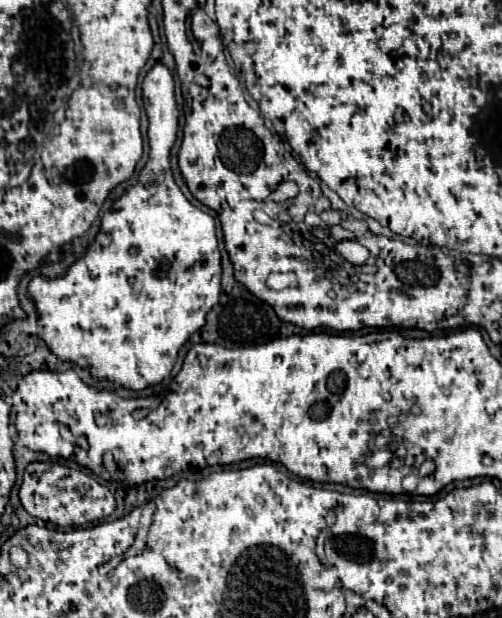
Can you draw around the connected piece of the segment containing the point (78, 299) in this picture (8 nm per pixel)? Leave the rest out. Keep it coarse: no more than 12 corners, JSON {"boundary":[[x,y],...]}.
{"boundary":[[170,69],[150,159],[86,253],[28,297],[58,361],[162,383],[220,301],[214,217],[170,171]]}

